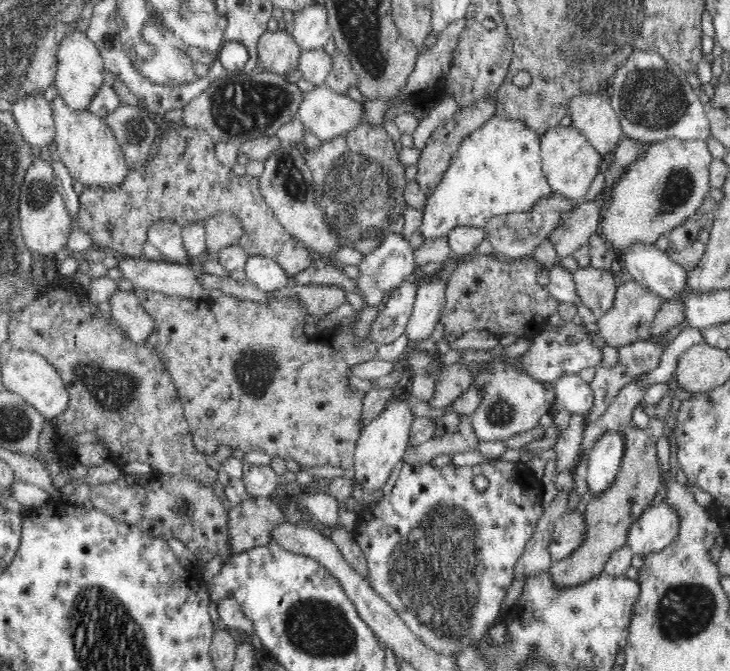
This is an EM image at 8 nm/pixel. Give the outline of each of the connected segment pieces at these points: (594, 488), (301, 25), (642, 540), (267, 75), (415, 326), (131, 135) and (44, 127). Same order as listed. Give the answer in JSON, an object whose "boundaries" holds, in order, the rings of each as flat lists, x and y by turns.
{"boundaries":[[[616,432,604,434,588,451,586,482,591,496,586,501,599,498,614,484,624,454,624,440]],[[314,2,296,9,291,36,302,50,323,48,332,36,325,5]],[[662,500,660,504,650,505,644,510,636,522,631,524,627,534,627,545,632,549,633,554,649,555,650,553,663,551,675,542,679,535,679,527,682,525,682,518,675,512,675,506,671,502]],[[255,70,249,73,228,73,226,77,216,79,200,96,196,96,183,108,183,121,188,128,205,130,206,134,213,138,214,143,232,141,237,144,252,139,258,140,276,135,282,124,298,116,304,95,304,92,294,82,286,80,286,74,280,76,280,73,272,74,266,70,262,74]],[[432,279,417,288,412,314,405,330,410,346,417,340,430,338,433,333,441,312,444,312,446,284,447,280]],[[120,104,108,116,108,126,114,131,126,165,132,167,148,160,148,152,160,133,155,117,140,105]],[[26,93,9,107,26,142,39,149,54,141,51,107,42,93]]]}

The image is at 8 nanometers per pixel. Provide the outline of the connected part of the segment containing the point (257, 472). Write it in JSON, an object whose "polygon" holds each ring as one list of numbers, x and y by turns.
{"polygon":[[243,463,242,481,250,496,273,498,277,488,277,473,271,465,251,465]]}

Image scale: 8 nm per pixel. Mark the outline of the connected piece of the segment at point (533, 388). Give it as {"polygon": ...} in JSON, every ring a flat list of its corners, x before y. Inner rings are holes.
{"polygon":[[509,360,502,361,496,366,484,368,484,371,477,372,477,368,472,368,473,374,475,374,475,382,472,384,476,390,483,392,483,402,478,406,478,409,474,414,470,416,472,420,472,427,474,433,479,437,479,441,486,440,507,440,522,432,530,432,533,428,540,425,540,419,545,414,549,413,555,404,555,392,553,384,542,383,538,379,534,379,525,372,518,370,518,367,512,367]]}

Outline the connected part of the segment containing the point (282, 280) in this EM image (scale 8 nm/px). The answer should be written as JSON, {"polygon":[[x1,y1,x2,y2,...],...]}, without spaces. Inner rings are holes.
{"polygon":[[249,255,245,273,247,280,267,293,282,291,282,288,293,281,274,259,266,255]]}

